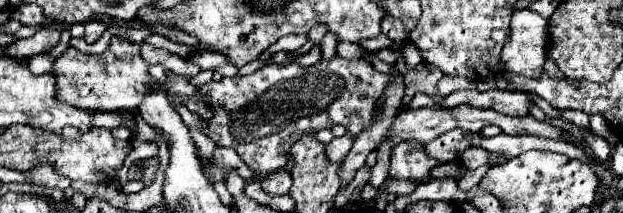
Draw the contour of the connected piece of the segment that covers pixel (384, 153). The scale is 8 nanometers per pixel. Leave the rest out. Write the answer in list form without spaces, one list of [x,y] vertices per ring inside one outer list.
[[[382,145],[380,149],[378,149],[378,161],[376,161],[376,165],[372,167],[372,173],[370,173],[370,187],[374,187],[374,189],[378,189],[384,181],[386,181],[386,177],[388,177],[388,167],[390,167],[390,151],[392,151],[392,147],[388,147],[388,145]]]

